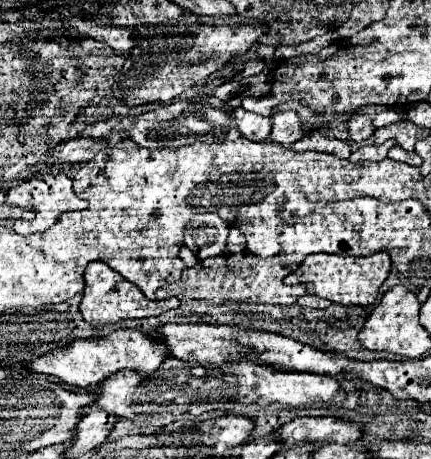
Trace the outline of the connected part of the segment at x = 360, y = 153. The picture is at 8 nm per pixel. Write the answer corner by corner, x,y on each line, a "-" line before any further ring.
388,139
386,143
382,143
382,145
374,145
374,143
370,143
370,145
362,145
360,149
356,149
352,155
350,155
350,161
382,161
382,159
386,159
386,153
394,147
396,143
394,143
394,139

